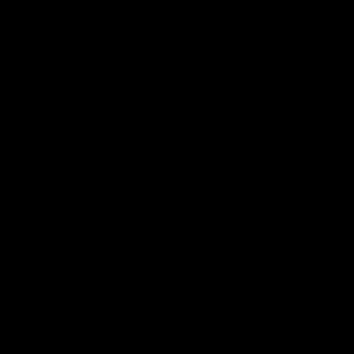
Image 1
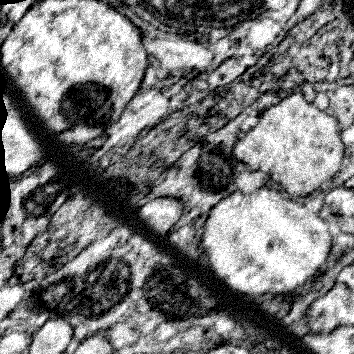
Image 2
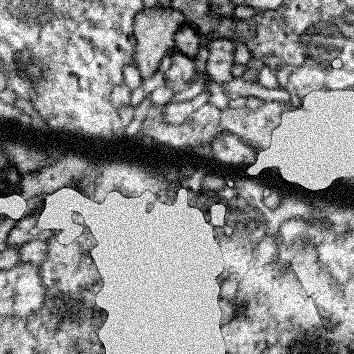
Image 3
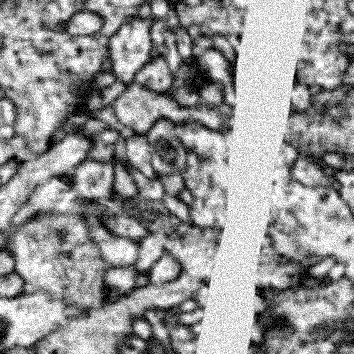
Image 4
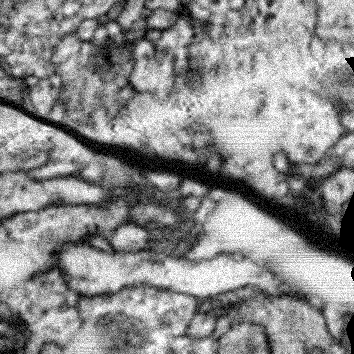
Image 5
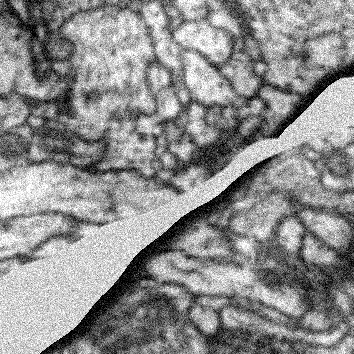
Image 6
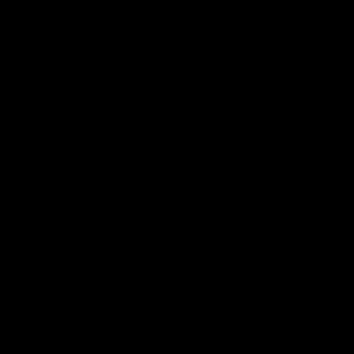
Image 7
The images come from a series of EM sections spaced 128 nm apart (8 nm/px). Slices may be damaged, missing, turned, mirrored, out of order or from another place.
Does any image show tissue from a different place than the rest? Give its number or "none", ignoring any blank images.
2

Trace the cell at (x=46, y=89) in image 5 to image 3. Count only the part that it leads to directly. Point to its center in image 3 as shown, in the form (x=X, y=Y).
(x=237, y=88)

